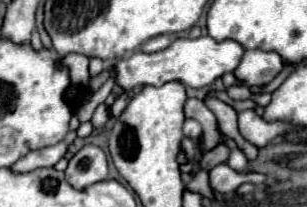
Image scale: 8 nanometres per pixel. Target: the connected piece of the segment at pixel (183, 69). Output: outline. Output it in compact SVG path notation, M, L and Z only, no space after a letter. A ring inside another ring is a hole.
M205 35L199 39L175 39L167 49L159 53L139 53L135 51L131 57L115 61L115 83L123 91L133 91L143 85L165 85L167 81L179 81L187 87L207 87L223 73L231 73L243 55L243 47L237 41L221 41L217 43L213 37Z

